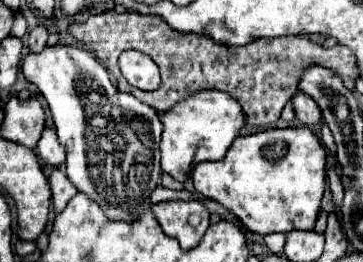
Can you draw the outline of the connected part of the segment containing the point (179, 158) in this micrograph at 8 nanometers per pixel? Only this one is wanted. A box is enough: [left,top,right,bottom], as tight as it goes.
[159,90,245,182]

